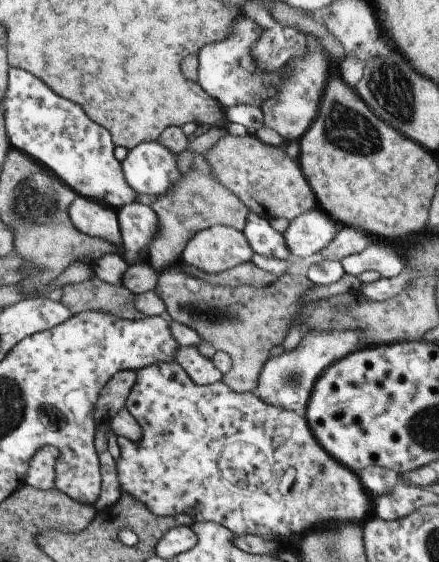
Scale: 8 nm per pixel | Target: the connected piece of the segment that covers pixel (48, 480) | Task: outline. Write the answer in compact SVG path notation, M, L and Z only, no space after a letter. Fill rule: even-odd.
M45 445L30 456L24 482L39 490L54 488L54 463L58 459L58 449Z

